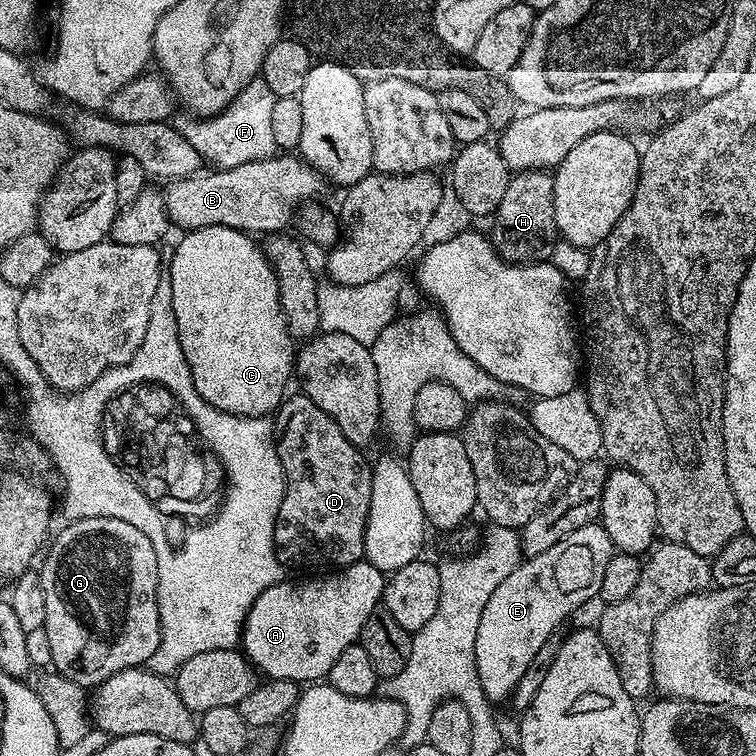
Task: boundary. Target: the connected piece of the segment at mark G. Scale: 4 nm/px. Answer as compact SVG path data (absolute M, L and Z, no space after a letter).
M87 516L84 520L73 520L65 523L65 528L55 536L47 549L48 557L44 565L38 568L42 591L46 593L46 639L50 642L50 658L52 668L61 672L64 680L72 680L81 686L95 686L106 678L121 672L123 668L138 668L147 665L148 659L155 654L160 645L160 614L158 612L158 554L154 554L154 546L150 546L150 538L142 534L142 530L130 526L130 522L122 522L118 518L98 518Z

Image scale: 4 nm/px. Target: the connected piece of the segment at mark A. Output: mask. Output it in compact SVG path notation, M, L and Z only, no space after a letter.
M362 559L348 568L313 576L316 576L313 580L281 579L279 584L262 590L254 606L250 606L248 617L244 620L242 651L247 656L248 663L263 673L267 679L323 681L327 677L330 666L338 662L338 654L342 654L346 646L359 641L362 630L366 626L366 618L370 618L375 608L381 607L386 576L369 560Z

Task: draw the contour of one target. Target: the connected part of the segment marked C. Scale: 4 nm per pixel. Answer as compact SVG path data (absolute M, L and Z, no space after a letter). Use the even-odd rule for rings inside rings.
M230 226L194 228L181 236L184 237L174 244L166 271L173 290L178 342L182 342L182 354L186 354L186 366L190 366L194 386L210 406L226 414L271 417L284 403L289 391L288 379L291 381L294 376L294 341L282 314L278 278L272 263L249 233Z

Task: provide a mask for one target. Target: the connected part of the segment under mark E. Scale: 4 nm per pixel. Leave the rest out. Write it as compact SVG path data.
M597 522L587 524L574 534L562 538L546 554L538 554L521 562L508 578L499 583L494 594L482 610L482 618L479 619L478 636L475 639L474 658L477 659L478 678L485 694L493 702L507 701L511 697L522 674L530 668L530 662L534 654L542 649L544 643L551 641L556 635L556 627L567 616L572 616L583 604L594 601L600 595L602 586L602 574L606 574L606 562L614 554L610 534L606 534L604 525Z

